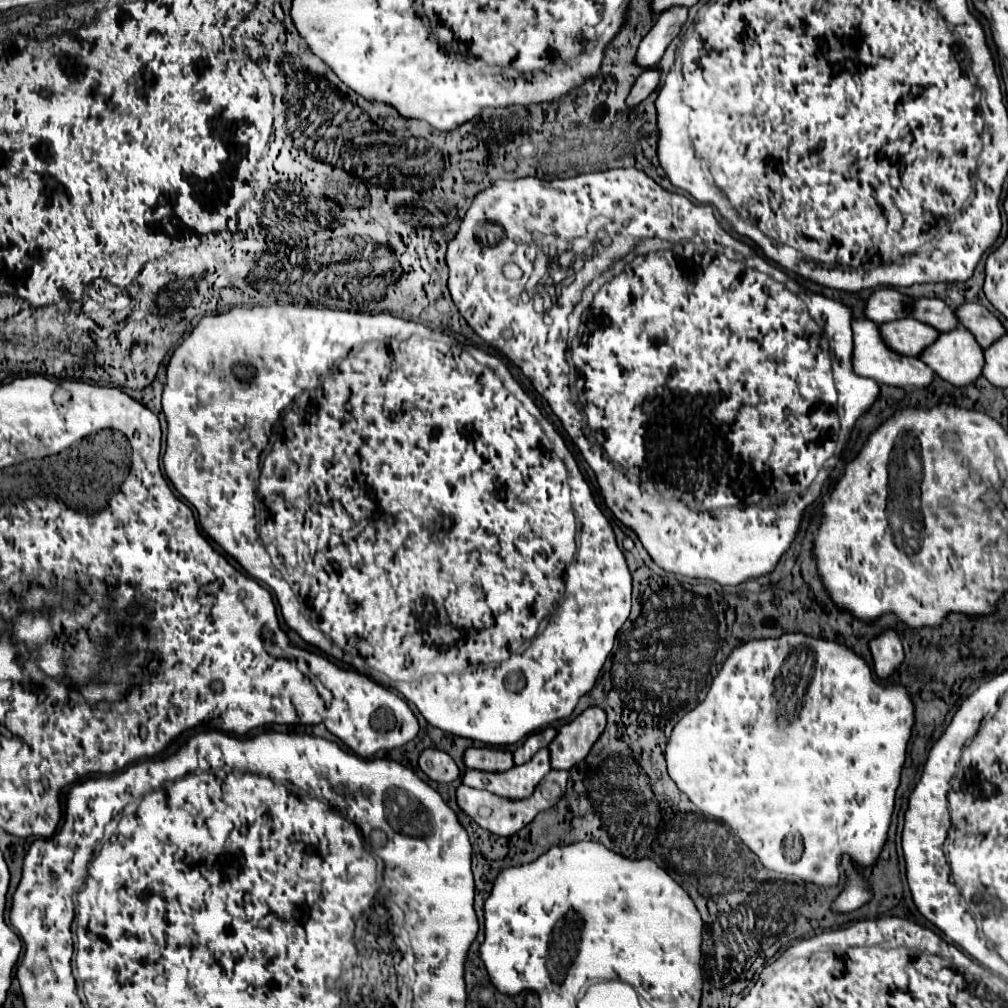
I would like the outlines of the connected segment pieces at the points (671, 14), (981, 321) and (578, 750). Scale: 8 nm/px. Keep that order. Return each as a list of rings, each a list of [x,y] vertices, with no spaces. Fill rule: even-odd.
[[[669,7],[663,13],[659,13],[657,23],[651,27],[651,31],[643,37],[639,49],[637,49],[637,65],[649,69],[655,67],[667,45],[679,35],[681,25],[687,21],[689,9],[687,7]]]
[[[965,303],[965,305],[957,307],[955,313],[957,313],[961,325],[977,337],[977,341],[979,341],[979,345],[983,345],[983,349],[991,347],[995,341],[999,341],[1003,335],[1007,335],[1007,329],[1003,327],[1003,323],[983,305]]]
[[[587,707],[579,717],[565,723],[557,737],[551,741],[551,767],[571,769],[583,761],[591,751],[593,743],[605,731],[607,713],[601,707]]]

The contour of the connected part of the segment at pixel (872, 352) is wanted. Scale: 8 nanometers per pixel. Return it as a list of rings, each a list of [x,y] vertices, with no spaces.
[[[859,317],[853,321],[853,369],[857,369],[857,375],[871,377],[883,385],[895,385],[895,387],[929,387],[937,373],[929,369],[919,357],[905,357],[901,353],[893,353],[893,349],[883,341],[881,329],[877,323],[873,323],[867,317]]]

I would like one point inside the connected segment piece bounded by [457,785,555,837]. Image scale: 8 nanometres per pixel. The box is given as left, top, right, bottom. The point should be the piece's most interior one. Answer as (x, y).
(501, 816)

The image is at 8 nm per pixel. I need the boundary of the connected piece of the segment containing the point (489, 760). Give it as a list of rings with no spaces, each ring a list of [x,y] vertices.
[[[469,747],[465,751],[465,765],[481,771],[507,771],[513,767],[513,753],[497,747]]]

